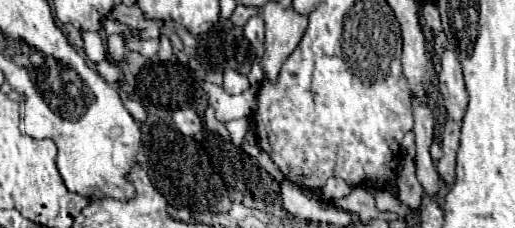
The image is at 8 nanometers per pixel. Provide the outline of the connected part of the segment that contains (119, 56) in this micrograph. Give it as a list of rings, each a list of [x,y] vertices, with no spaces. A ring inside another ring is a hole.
[[[117,34],[109,36],[109,40],[107,40],[107,52],[109,52],[109,58],[115,60],[115,62],[127,58],[127,54],[129,54],[129,50],[123,46],[123,38],[117,36]]]

